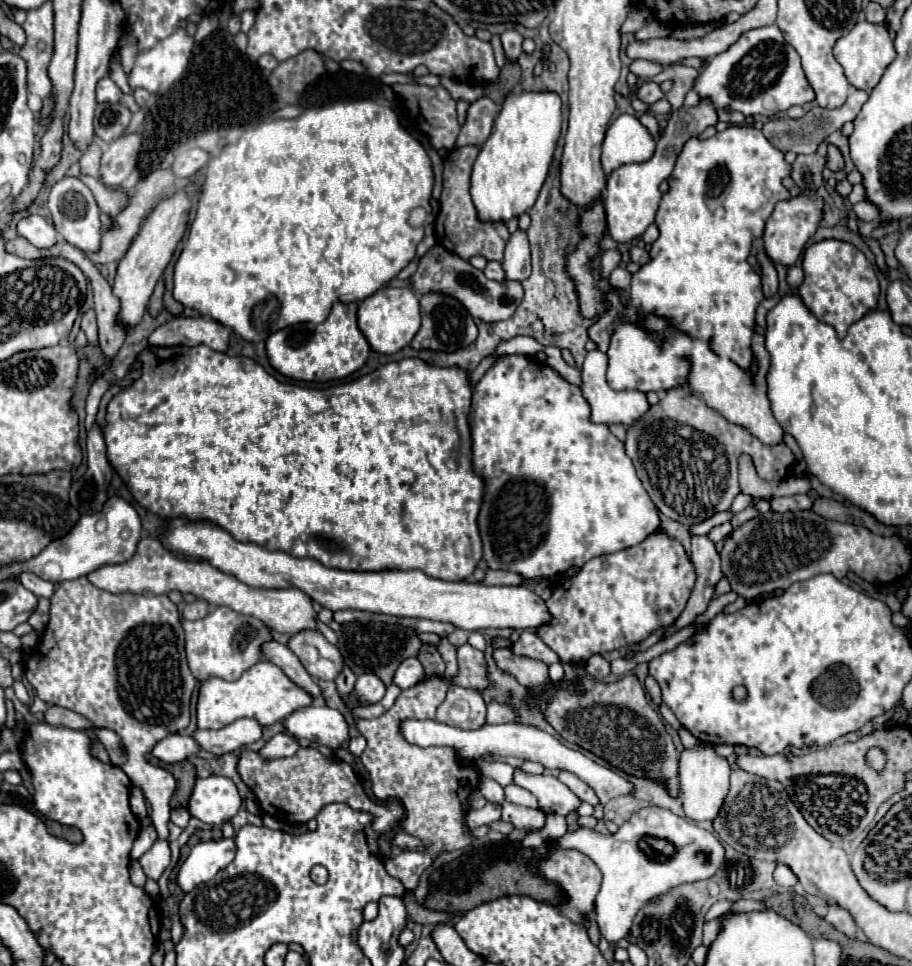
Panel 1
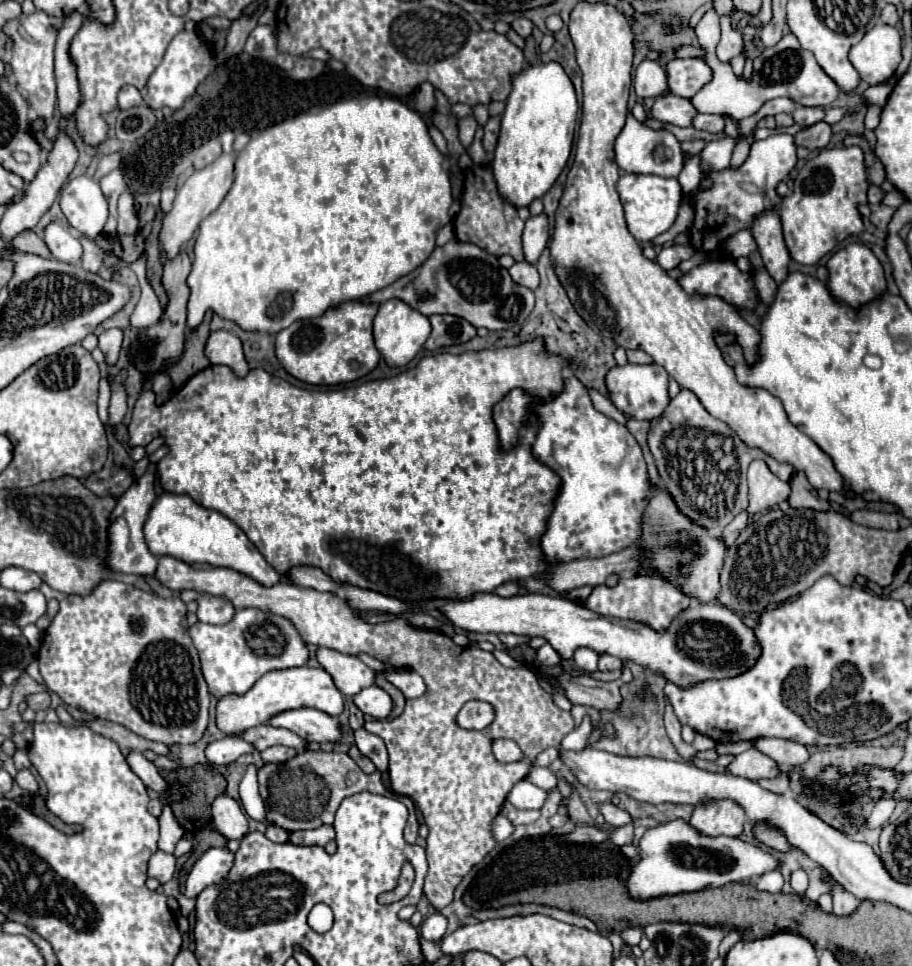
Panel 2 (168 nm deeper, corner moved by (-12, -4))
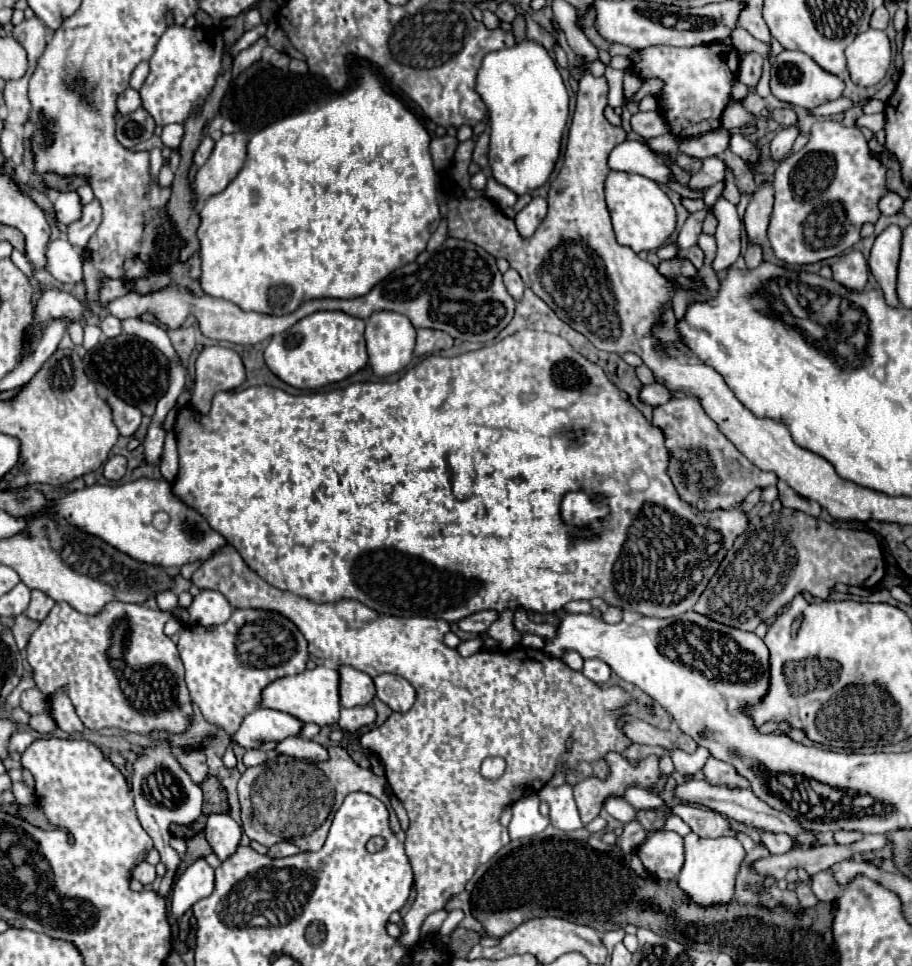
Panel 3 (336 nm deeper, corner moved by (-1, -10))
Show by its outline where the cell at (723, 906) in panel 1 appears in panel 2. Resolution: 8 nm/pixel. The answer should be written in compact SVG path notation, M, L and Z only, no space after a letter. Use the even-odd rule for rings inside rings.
M771 871L762 875L754 886L759 891L778 893L782 890L783 885L783 876L778 871Z

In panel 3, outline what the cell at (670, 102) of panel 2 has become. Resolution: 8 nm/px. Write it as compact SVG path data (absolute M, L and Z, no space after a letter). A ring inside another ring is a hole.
M657 110L655 112L637 112L637 114L633 114L631 116L631 128L633 128L635 134L639 134L645 140L669 132L669 126L665 124L663 116Z

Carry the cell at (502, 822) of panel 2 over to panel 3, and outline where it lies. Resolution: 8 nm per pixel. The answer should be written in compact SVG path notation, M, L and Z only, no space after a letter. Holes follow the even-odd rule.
M535 794L517 800L511 806L511 810L513 810L513 818L509 824L511 840L539 834L549 826L549 818L541 816L541 812L539 812L539 798Z

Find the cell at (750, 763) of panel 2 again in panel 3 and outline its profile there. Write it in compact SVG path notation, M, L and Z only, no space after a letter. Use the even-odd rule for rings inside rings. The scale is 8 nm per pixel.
M709 756L709 760L705 762L703 776L709 784L715 784L715 786L723 784L729 788L749 788L749 782L743 776L739 776L731 764L721 762L713 756Z

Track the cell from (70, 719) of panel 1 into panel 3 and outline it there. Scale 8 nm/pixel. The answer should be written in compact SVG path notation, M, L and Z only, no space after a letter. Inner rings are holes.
M177 750L177 756L183 764L183 768L191 774L191 778L201 784L203 780L207 780L209 776L209 766L207 766L207 756L203 752L191 752L191 754L185 754L181 750Z

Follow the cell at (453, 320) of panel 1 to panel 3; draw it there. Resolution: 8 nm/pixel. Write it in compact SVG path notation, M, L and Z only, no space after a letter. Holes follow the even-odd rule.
M419 328L417 330L417 346L415 346L415 356L423 356L423 354L431 354L437 350L437 338L433 330L425 330Z

